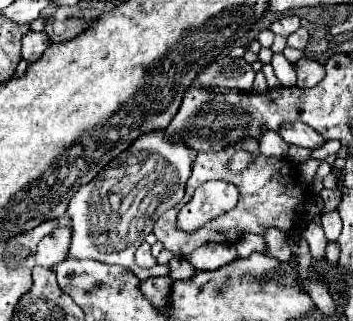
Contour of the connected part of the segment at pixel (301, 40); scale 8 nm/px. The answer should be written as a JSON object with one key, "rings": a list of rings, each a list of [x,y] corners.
{"rings":[[[300,28],[298,32],[294,32],[294,34],[290,34],[290,36],[286,38],[286,46],[290,46],[290,48],[298,48],[298,50],[304,50],[306,44],[308,44],[308,40],[310,40],[308,30],[306,30],[306,28]]]}

